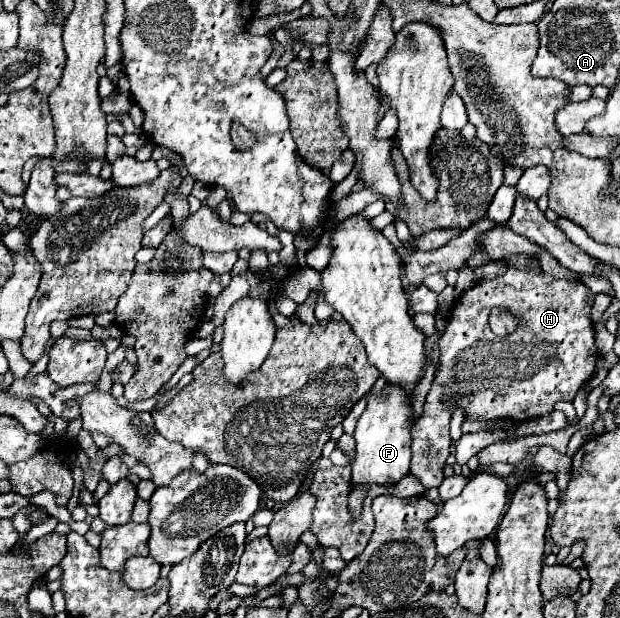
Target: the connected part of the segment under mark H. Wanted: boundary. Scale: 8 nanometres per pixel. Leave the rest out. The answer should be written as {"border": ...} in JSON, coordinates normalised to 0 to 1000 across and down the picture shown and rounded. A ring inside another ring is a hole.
{"border":[[[818,429],[811,445],[798,451],[776,451],[766,464],[750,471],[721,519],[715,545],[708,549],[711,597],[689,636],[682,672],[666,684],[666,739],[663,769],[669,769],[689,791],[708,788],[715,778],[715,756],[724,739],[724,678],[734,659],[747,659],[750,672],[763,678],[827,678],[850,681],[892,665],[898,649],[924,649],[934,626],[940,626],[960,604],[966,571],[960,561],[956,516],[953,516],[953,471],[937,455],[898,451],[863,435],[834,435]],[[795,497],[821,500],[834,510],[837,526],[827,539],[805,545],[789,532],[789,506]]]}

